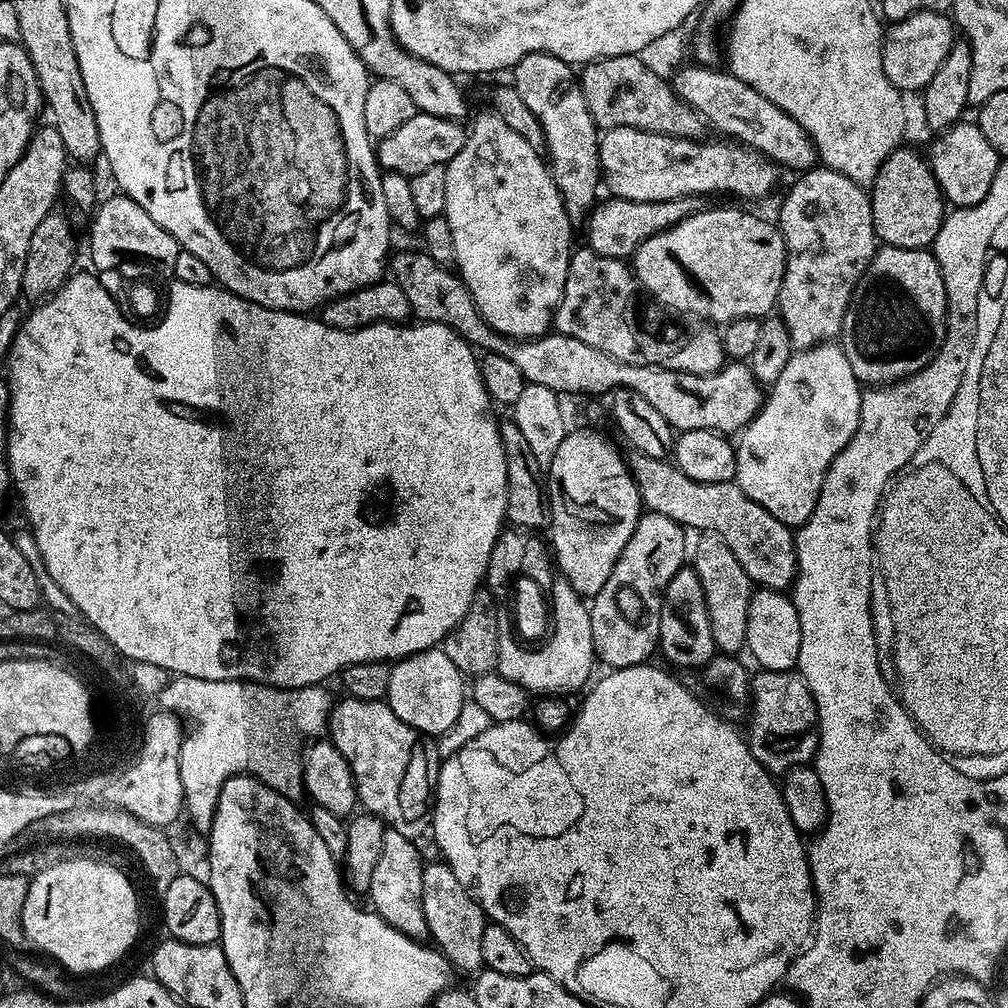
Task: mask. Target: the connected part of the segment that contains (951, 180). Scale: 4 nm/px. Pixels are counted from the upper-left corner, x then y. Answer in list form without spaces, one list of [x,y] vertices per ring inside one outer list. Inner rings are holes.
[[[957,122],[950,128],[945,128],[940,136],[926,151],[928,167],[931,168],[934,178],[940,184],[945,201],[956,208],[969,208],[990,190],[994,182],[996,167],[1000,164],[1001,157],[997,156],[994,146],[986,142],[986,134],[982,134],[979,124],[975,122]]]

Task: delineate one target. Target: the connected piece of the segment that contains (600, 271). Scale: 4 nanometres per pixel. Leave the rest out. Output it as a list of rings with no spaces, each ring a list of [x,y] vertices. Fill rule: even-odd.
[[[587,246],[577,247],[568,258],[566,286],[554,313],[555,331],[578,338],[578,342],[586,342],[586,346],[594,346],[594,350],[602,350],[602,354],[610,354],[627,364],[649,363],[699,376],[724,367],[724,341],[711,323],[688,318],[685,324],[664,324],[661,328],[647,324],[640,296],[636,273],[624,260],[606,258]],[[660,344],[665,348],[664,356],[660,356]]]

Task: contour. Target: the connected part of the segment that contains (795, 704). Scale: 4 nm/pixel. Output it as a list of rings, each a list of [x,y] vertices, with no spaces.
[[[760,670],[757,673],[750,680],[752,706],[746,724],[748,749],[767,772],[780,778],[791,768],[803,768],[815,761],[816,747],[820,741],[820,719],[808,683],[795,671]]]

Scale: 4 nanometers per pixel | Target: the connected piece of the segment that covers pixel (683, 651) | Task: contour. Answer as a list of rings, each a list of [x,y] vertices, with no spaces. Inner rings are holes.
[[[695,567],[680,568],[666,586],[660,611],[658,652],[680,668],[692,668],[688,670],[703,668],[717,655],[714,634],[710,630],[710,614],[706,610],[706,594],[702,592],[702,582],[698,580]]]

